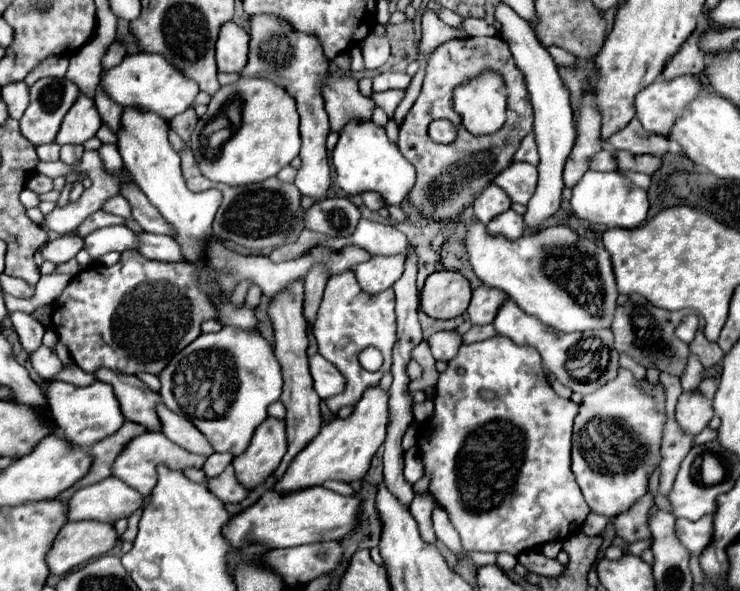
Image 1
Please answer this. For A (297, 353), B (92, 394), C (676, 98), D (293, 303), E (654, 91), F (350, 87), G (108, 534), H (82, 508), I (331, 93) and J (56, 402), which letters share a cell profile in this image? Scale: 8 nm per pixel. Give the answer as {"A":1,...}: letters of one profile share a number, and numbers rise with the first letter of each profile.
{"A":1,"B":2,"C":3,"D":1,"E":3,"F":4,"G":5,"H":6,"I":4,"J":2}

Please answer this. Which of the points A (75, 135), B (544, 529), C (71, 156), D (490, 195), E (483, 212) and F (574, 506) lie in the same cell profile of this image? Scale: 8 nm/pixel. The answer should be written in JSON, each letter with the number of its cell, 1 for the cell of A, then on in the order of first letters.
{"A":1,"B":2,"C":3,"D":4,"E":4,"F":2}

